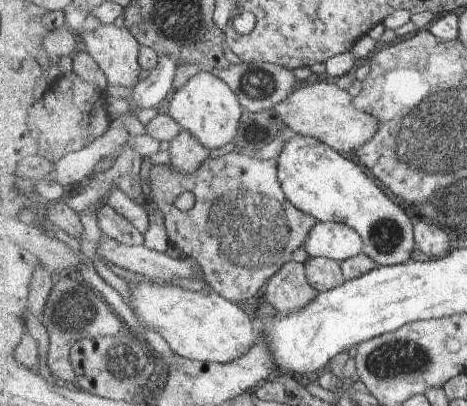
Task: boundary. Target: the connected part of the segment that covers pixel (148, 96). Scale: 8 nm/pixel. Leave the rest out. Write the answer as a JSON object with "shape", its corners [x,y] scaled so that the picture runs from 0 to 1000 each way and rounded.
{"shape":[[[366,133],[343,135],[338,165],[319,187],[287,214],[287,234],[278,246],[278,268],[296,278],[287,256],[306,271],[325,276],[330,259],[343,259],[347,244],[362,244],[370,232],[375,185],[381,177],[383,145]]]}

